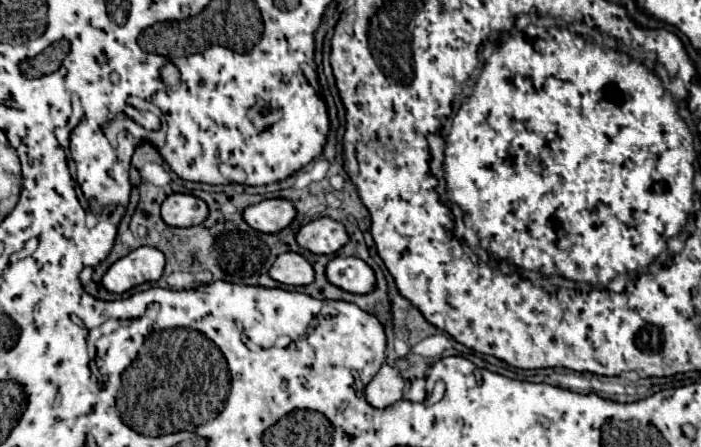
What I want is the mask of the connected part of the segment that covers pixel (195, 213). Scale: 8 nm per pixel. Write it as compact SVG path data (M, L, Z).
M183 193L169 195L161 205L161 219L171 227L193 227L205 221L207 203Z

